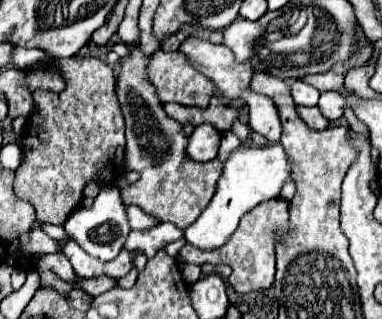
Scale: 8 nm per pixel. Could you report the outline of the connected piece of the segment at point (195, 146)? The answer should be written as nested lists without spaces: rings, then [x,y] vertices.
[[[202,124],[196,126],[196,130],[190,136],[188,144],[188,156],[198,162],[208,162],[214,160],[218,154],[222,134],[212,126],[212,124]]]

